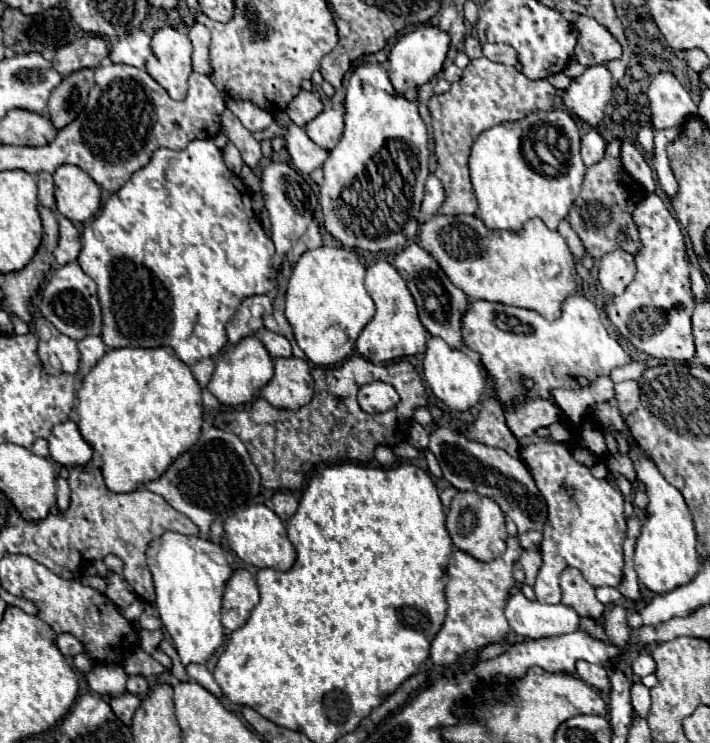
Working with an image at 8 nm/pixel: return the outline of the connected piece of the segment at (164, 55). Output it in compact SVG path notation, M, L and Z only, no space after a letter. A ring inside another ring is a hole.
M164 26L160 28L151 39L152 54L146 62L146 71L174 100L184 100L186 98L186 90L188 90L188 76L192 74L192 44L188 40L186 34Z

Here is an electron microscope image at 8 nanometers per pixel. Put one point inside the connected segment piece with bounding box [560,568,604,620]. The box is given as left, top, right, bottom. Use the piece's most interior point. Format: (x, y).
(576, 592)

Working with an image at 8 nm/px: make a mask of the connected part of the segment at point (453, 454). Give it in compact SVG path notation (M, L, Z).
M438 428L430 434L428 450L438 458L444 478L454 488L474 490L482 496L494 498L502 506L502 510L514 520L514 524L518 526L518 534L524 534L528 530L536 530L536 532L544 530L544 524L548 520L546 500L538 490L532 474L526 470L526 466L518 458L512 458L500 448L470 442L462 434L452 432L448 428Z

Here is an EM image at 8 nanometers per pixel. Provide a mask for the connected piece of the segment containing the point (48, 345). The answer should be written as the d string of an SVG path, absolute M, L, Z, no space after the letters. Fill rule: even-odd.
M52 334L52 340L50 342L38 342L38 356L40 356L40 362L42 362L42 368L50 374L60 374L60 372L68 372L68 374L76 374L78 370L78 348L76 348L76 342L70 340L68 336L64 334ZM50 356L56 356L56 364L58 364L58 370L56 370L56 364L52 364Z

